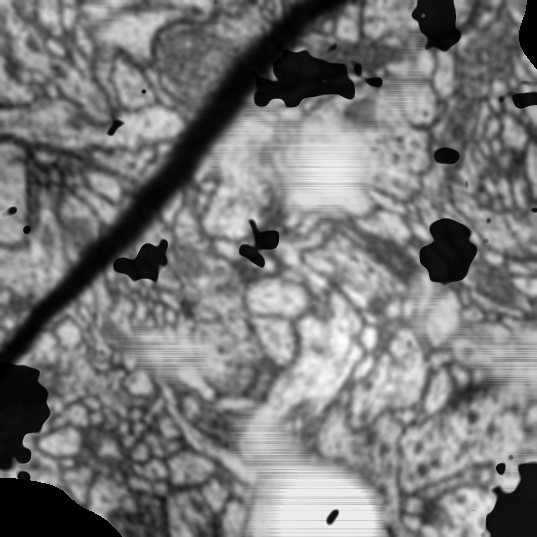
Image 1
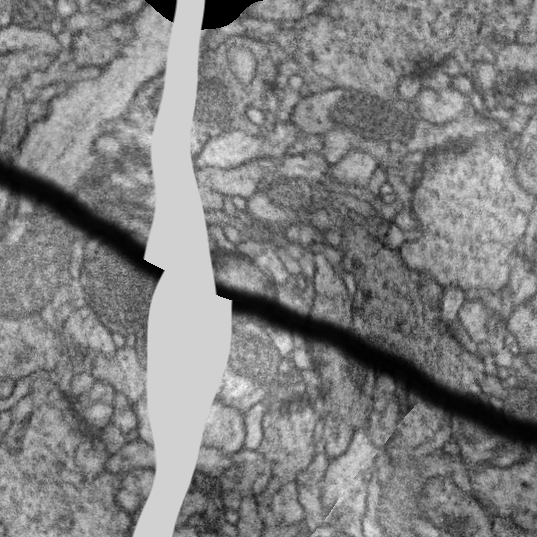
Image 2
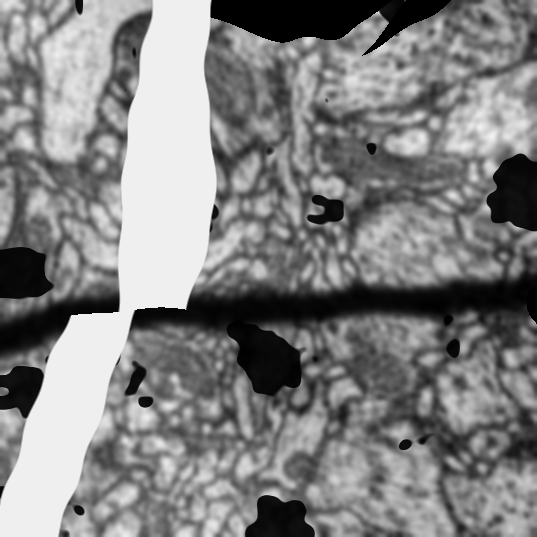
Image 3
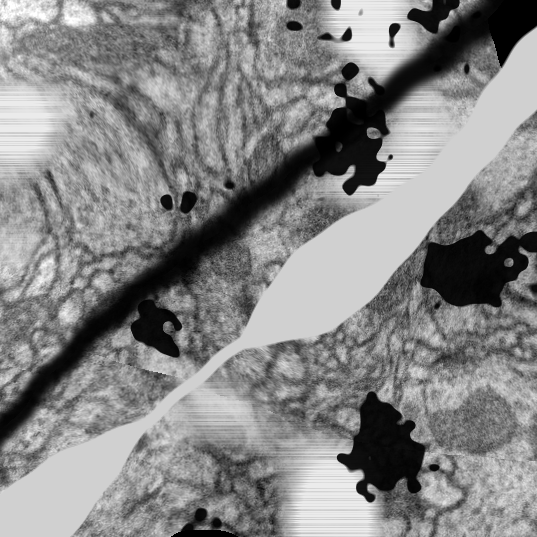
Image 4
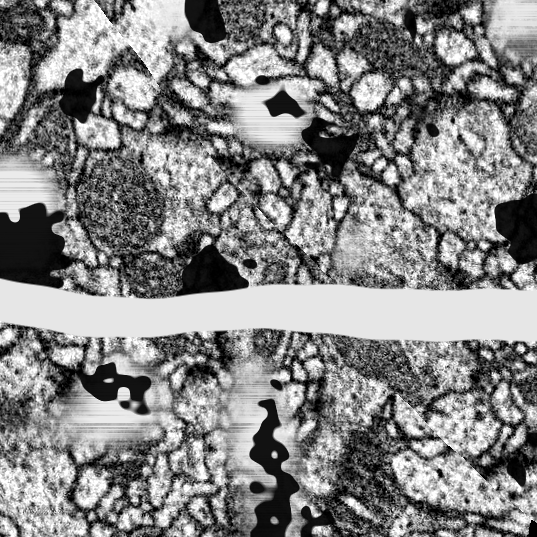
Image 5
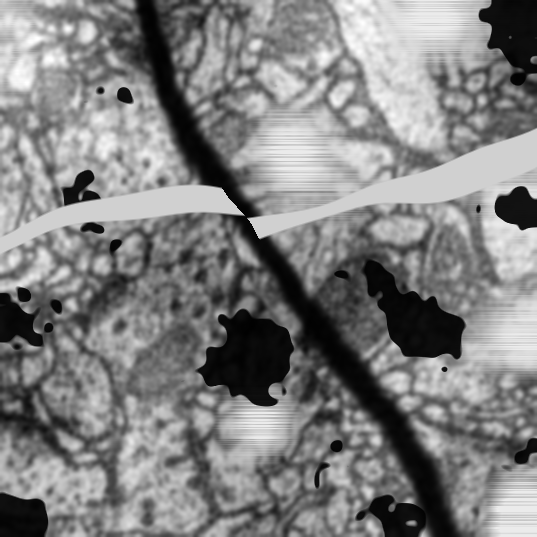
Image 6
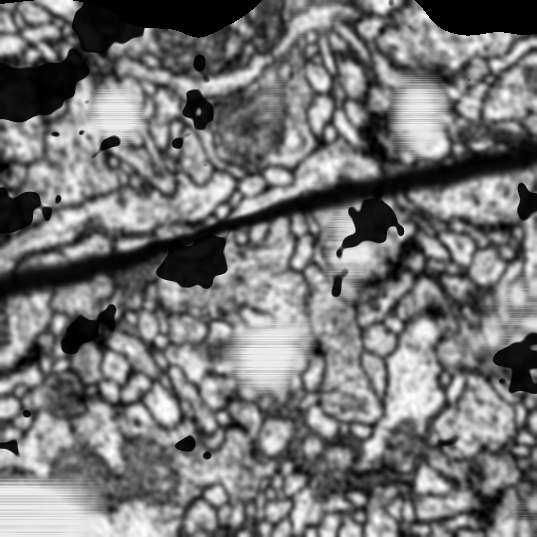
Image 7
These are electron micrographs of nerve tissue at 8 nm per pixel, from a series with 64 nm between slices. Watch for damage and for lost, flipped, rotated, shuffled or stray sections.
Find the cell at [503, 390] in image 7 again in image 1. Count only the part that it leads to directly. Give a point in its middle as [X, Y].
[437, 358]

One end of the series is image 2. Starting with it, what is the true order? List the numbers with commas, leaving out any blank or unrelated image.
2, 5, 6, 3, 4, 1, 7

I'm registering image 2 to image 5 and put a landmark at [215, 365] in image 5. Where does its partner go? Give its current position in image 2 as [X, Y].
[312, 395]

